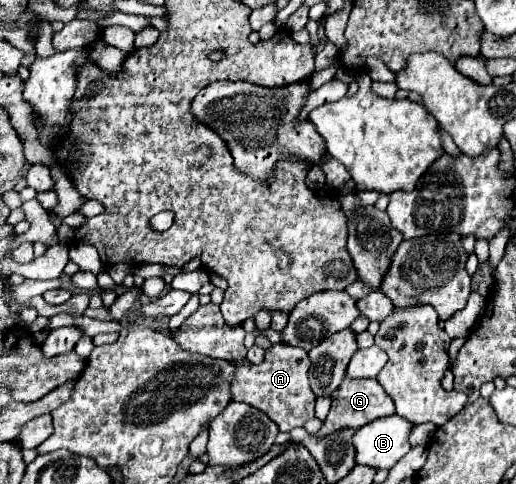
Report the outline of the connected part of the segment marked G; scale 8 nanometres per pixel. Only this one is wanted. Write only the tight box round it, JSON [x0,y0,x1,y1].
[315,378,395,438]

